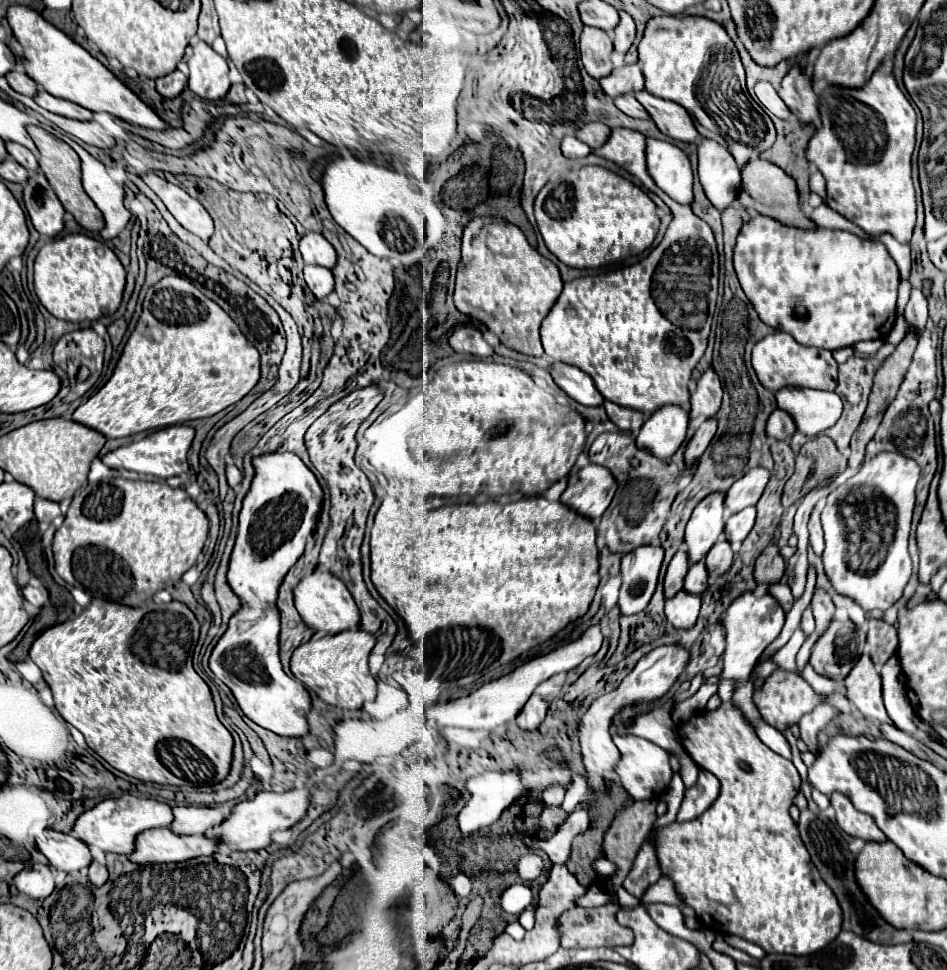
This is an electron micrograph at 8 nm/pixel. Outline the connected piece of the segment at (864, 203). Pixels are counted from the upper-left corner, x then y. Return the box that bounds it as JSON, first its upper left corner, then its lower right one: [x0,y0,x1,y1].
[807,70,915,242]

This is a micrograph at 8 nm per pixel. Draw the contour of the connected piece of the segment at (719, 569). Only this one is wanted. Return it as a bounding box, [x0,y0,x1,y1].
[707,538,733,580]

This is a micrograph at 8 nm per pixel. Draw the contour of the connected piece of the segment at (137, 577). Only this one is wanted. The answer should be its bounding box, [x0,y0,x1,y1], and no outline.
[53,478,209,606]

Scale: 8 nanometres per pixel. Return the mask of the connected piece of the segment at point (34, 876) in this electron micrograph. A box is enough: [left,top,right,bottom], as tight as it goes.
[15,864,55,898]

